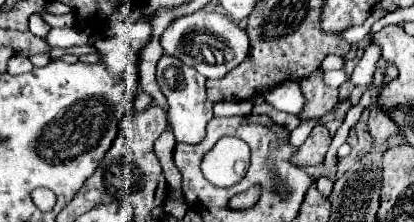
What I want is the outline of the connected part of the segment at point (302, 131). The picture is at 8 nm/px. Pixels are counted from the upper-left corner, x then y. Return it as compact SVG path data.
M319 118L317 120L309 120L309 122L301 122L291 134L289 134L289 144L291 146L301 146L303 144L303 140L309 136L309 132L313 130L313 126L319 122Z

